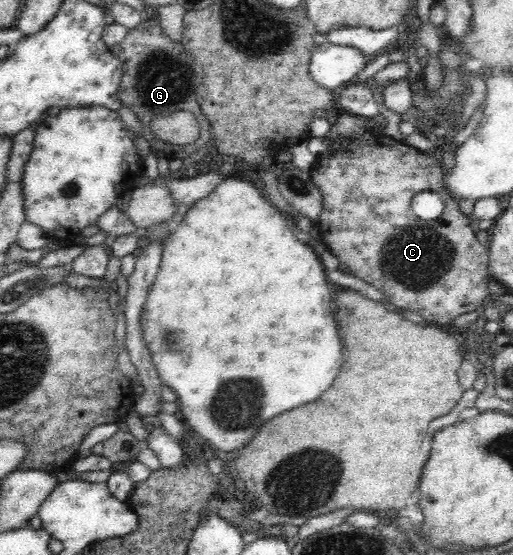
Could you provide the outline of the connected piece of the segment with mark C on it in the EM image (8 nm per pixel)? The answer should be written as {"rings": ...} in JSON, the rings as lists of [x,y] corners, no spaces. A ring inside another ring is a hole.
{"rings":[[[343,114],[340,115],[337,119],[337,122],[332,126],[330,133],[327,137],[330,140],[330,137],[353,137],[353,136],[361,136],[366,137],[364,140],[361,140],[360,146],[356,148],[358,150],[358,154],[354,156],[354,158],[342,158],[340,156],[340,152],[336,152],[335,154],[326,154],[326,156],[320,156],[320,158],[316,159],[312,164],[312,170],[310,172],[311,179],[314,180],[314,184],[322,190],[322,194],[324,194],[324,212],[322,212],[322,218],[320,218],[320,230],[322,230],[322,234],[324,234],[324,240],[326,240],[326,244],[328,244],[328,248],[332,250],[332,254],[334,256],[338,256],[338,260],[342,262],[342,264],[346,264],[346,268],[348,268],[348,273],[350,275],[354,275],[355,277],[360,278],[360,280],[364,280],[366,284],[370,284],[370,286],[374,286],[376,290],[380,290],[382,294],[384,294],[386,301],[390,304],[393,304],[397,308],[406,308],[415,312],[417,315],[422,316],[424,320],[429,323],[433,323],[434,326],[440,327],[446,323],[452,323],[453,320],[456,320],[460,314],[464,314],[464,312],[474,311],[475,308],[478,308],[480,304],[486,304],[486,302],[490,299],[490,294],[488,292],[488,277],[489,274],[489,252],[487,246],[482,245],[480,241],[476,238],[476,233],[472,226],[470,226],[471,217],[468,217],[462,210],[460,209],[460,205],[456,202],[456,199],[450,197],[450,193],[447,192],[446,188],[443,186],[443,178],[445,172],[442,170],[442,165],[440,165],[440,161],[437,158],[432,156],[432,153],[424,153],[419,151],[414,147],[410,147],[406,143],[400,143],[398,141],[394,141],[390,138],[386,138],[379,133],[371,134],[368,137],[368,127],[366,124],[370,121],[366,118],[358,118],[358,120],[354,120],[353,115]],[[425,190],[434,190],[440,193],[440,196],[445,200],[445,208],[444,212],[434,220],[422,220],[412,212],[412,208],[410,208],[410,200],[412,200],[413,196],[416,196],[419,192]]]}

